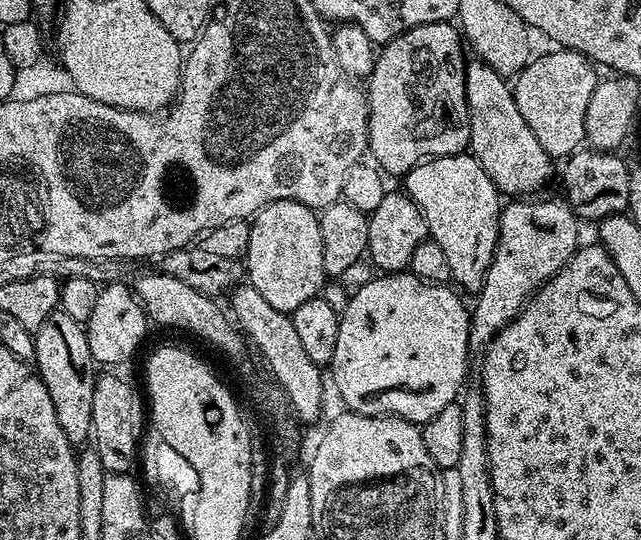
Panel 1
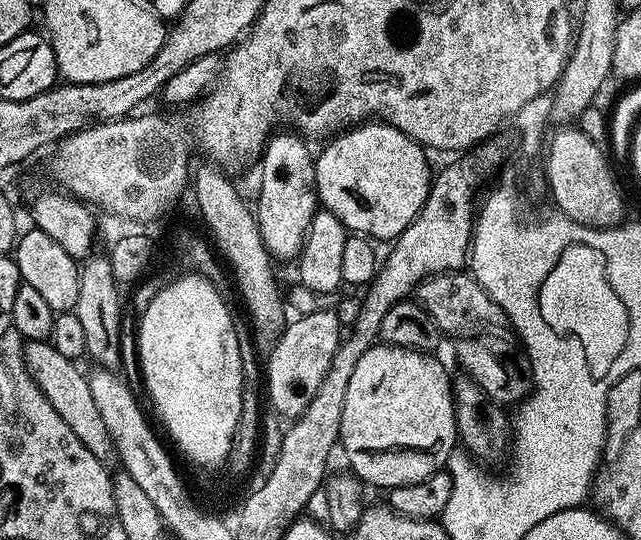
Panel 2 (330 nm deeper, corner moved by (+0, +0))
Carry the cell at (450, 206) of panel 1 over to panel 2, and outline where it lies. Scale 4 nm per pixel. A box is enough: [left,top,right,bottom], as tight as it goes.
[316,122,434,241]

